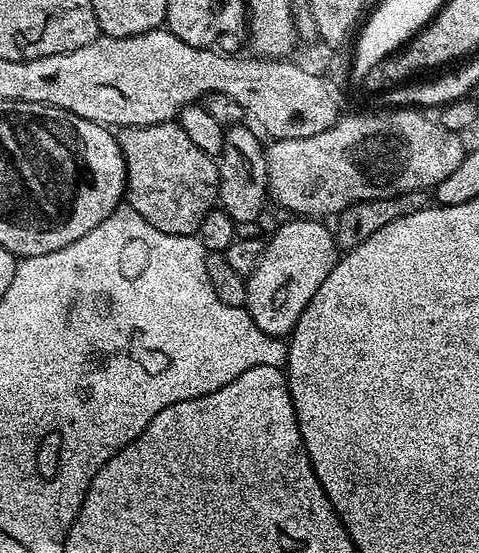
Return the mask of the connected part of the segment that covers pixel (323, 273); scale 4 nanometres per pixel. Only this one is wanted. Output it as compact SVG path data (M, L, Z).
M290 217L287 218L287 223L275 233L274 236L269 240L265 240L263 249L262 249L262 259L256 265L256 269L252 272L251 275L245 276L246 280L246 305L245 309L250 314L250 319L256 321L256 325L261 329L265 335L272 335L275 337L286 337L290 330L297 328L302 322L302 314L306 306L312 301L312 297L316 297L316 289L320 289L320 285L324 285L324 281L328 277L328 273L332 273L332 269L337 265L340 258L340 248L338 242L334 239L334 232L329 226L325 227L325 222L319 221L314 217Z

